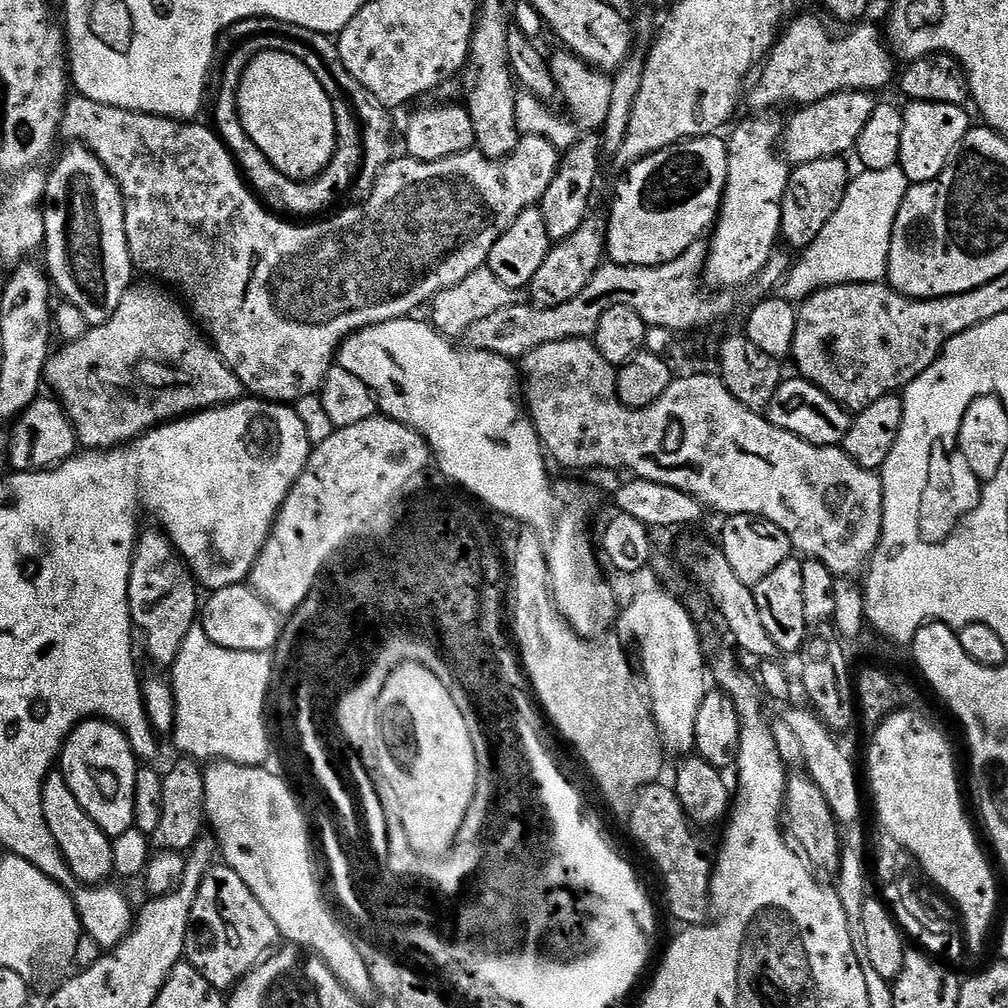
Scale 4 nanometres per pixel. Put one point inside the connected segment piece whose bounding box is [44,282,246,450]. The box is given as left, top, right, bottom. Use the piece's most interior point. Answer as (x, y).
(149, 364)

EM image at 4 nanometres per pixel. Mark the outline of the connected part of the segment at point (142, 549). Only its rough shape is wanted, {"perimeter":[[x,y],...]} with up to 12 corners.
{"perimeter":[[141,531],[128,605],[171,669],[198,624],[198,581],[164,531]]}

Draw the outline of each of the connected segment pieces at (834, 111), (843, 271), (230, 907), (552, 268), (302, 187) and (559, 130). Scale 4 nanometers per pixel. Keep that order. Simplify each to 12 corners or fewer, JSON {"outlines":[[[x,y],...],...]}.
{"outlines":[[[835,92],[782,128],[789,165],[855,149],[878,100]],[[900,167],[851,177],[842,206],[789,267],[797,306],[888,275],[910,187]],[[233,868],[194,898],[184,960],[231,990],[281,940]],[[592,214],[553,243],[531,303],[562,306],[605,259],[605,217]],[[333,99],[336,153],[307,184],[281,176],[250,142],[243,175],[269,205],[297,217],[323,213],[360,175],[360,121]],[[567,50],[551,55],[560,118],[528,93],[515,104],[521,135],[568,151],[582,132],[603,129],[611,77]]]}

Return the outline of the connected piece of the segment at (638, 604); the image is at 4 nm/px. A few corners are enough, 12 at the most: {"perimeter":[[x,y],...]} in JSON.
{"perimeter":[[668,592],[625,606],[665,753],[696,747],[700,632]]}

